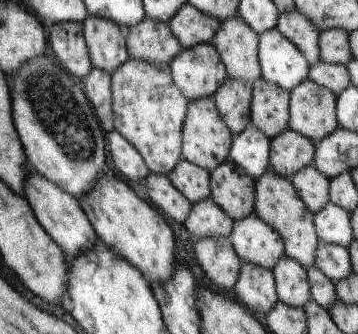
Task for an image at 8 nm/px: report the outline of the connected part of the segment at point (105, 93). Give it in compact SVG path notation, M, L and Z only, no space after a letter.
M92 68L85 77L84 93L94 108L95 115L106 134L115 129L113 124L113 103L111 100L111 75L107 71Z

